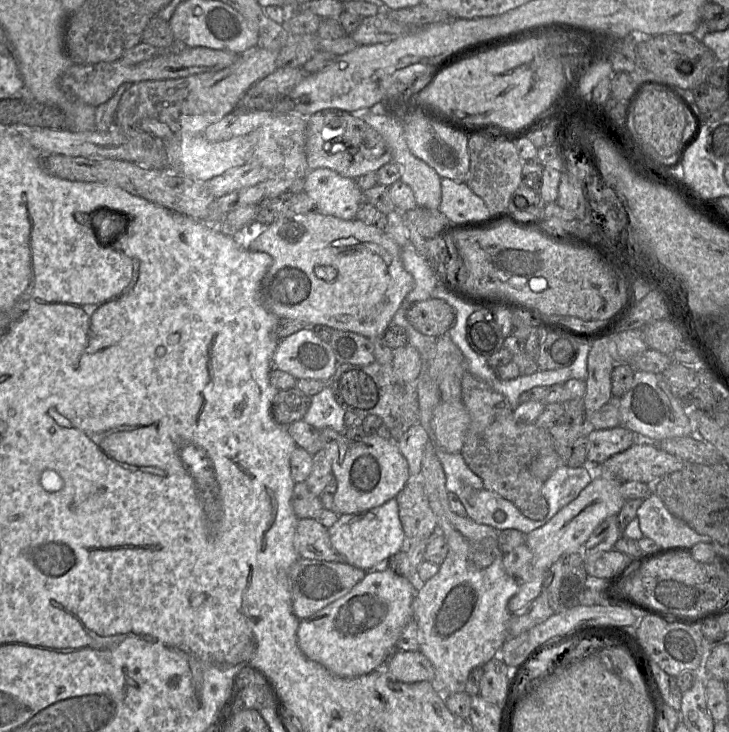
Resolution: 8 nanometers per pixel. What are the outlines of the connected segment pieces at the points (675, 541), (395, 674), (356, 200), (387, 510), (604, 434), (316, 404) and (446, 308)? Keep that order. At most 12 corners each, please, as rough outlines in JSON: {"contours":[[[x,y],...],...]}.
{"contours":[[[655,493],[637,510],[643,536],[658,551],[712,543],[672,515]],[[396,649],[387,661],[391,680],[433,681],[432,663],[419,650]],[[309,170],[303,191],[318,212],[355,219],[364,199],[355,179]],[[396,499],[328,528],[346,563],[369,572],[406,545]],[[622,425],[589,428],[587,459],[601,464],[637,441]],[[329,386],[311,397],[303,420],[319,431],[346,429]],[[445,300],[413,303],[408,322],[426,336],[448,334],[456,315]]]}

